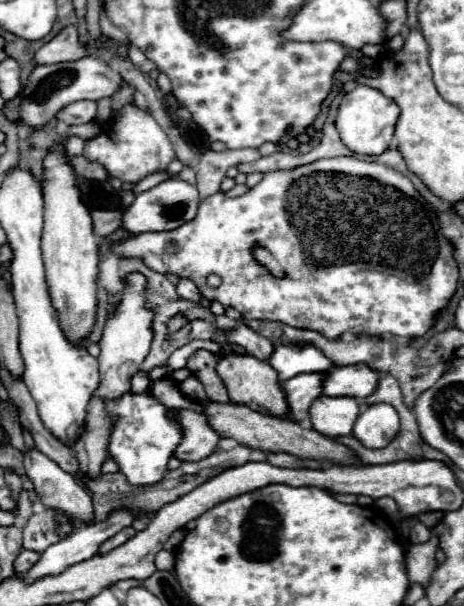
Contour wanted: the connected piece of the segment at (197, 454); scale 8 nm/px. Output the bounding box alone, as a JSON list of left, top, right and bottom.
[176,411,222,461]

